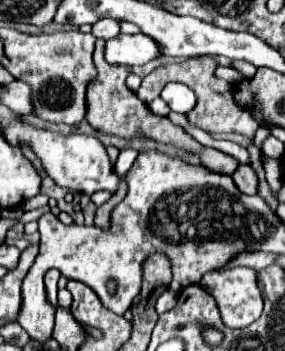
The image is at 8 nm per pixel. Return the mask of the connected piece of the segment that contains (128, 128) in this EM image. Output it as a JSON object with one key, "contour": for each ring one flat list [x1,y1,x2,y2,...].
{"contour":[[96,40,96,50,94,50,94,66,98,70,96,78,88,84,88,90,86,90,86,122,102,132,102,134,110,134,110,136,120,136,120,138,134,138,134,136,144,136,144,138,150,138,154,142,162,142,162,144,170,144,170,146,176,146,176,148,182,148,186,152,192,152,192,154,198,154,200,158,200,164,210,168,210,170,216,170,220,168,220,172,228,172,228,156,214,150,214,148,206,148,202,144,198,144,182,126,176,126,174,122,170,122,168,116,156,116,150,112,150,108,126,86,126,76,130,74,130,68,128,66,112,66,112,64,106,64,106,58,104,58,104,40]]}

